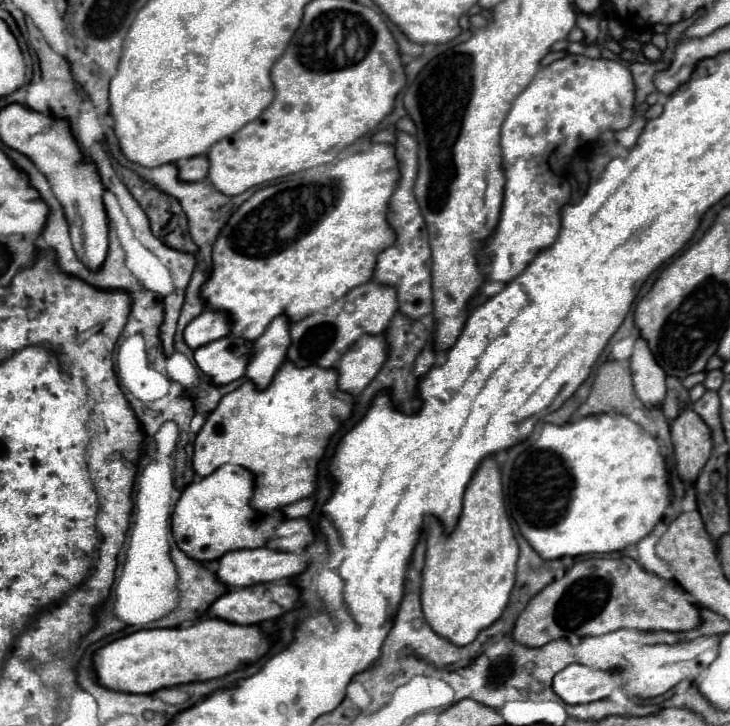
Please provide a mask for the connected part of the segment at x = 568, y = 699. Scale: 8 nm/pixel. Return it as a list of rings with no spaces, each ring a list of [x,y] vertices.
[[[568,665],[552,679],[552,691],[568,705],[600,701],[608,695],[604,677],[586,665]]]

